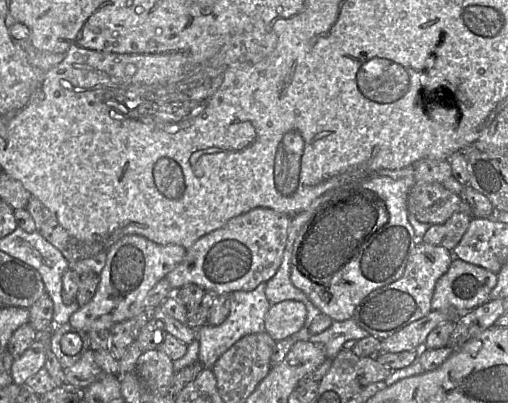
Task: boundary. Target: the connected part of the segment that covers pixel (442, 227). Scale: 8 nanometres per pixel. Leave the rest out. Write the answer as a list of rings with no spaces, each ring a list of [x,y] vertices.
[[[454,213],[445,223],[431,225],[421,241],[452,251],[466,232],[471,219],[470,214]]]

